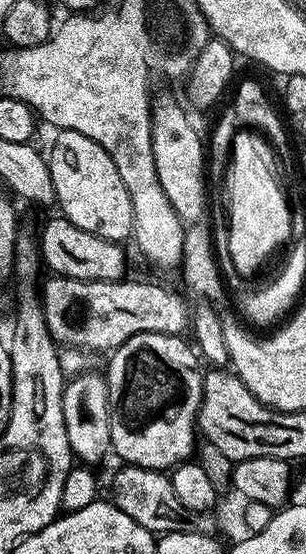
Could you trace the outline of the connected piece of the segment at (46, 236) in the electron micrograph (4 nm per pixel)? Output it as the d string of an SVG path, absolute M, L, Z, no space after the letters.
M56 216L47 221L43 228L40 227L37 237L40 259L56 277L120 281L126 275L127 260L120 243L105 241L96 234L85 232L65 217Z

